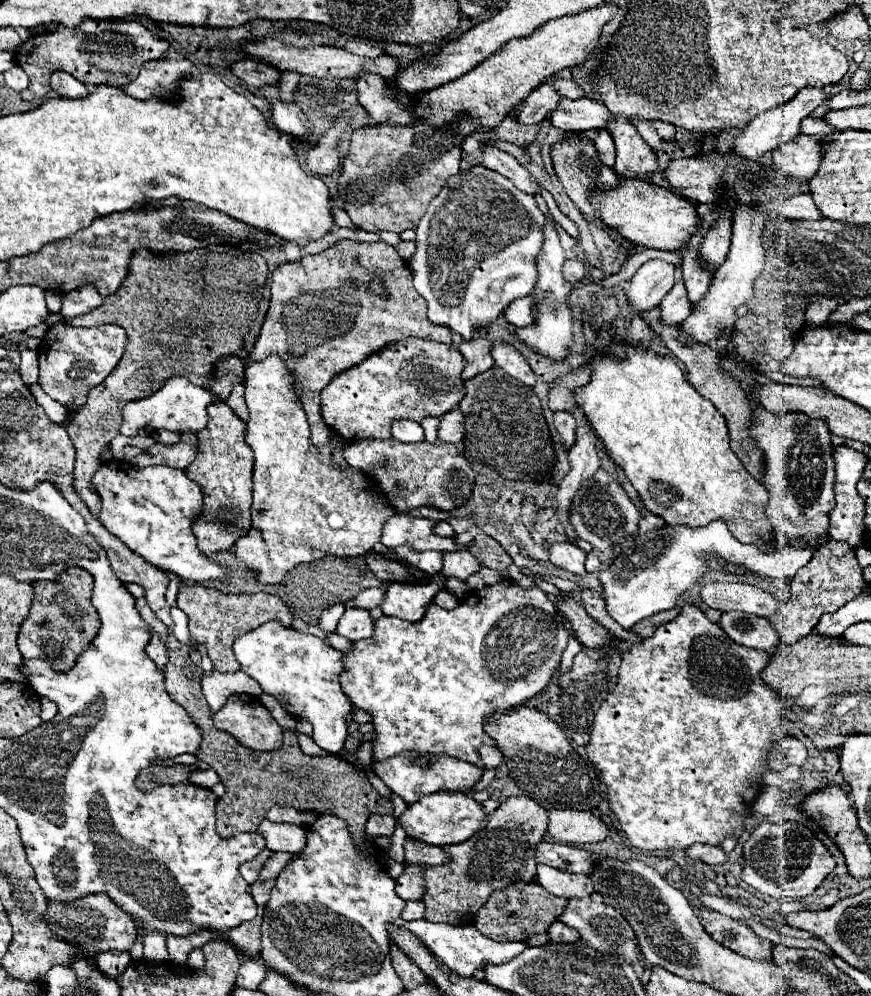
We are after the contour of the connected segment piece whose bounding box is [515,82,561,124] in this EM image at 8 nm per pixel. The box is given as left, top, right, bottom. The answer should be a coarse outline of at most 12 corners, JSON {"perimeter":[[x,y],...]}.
{"perimeter":[[553,84],[533,90],[517,118],[521,124],[539,124],[561,102]]}

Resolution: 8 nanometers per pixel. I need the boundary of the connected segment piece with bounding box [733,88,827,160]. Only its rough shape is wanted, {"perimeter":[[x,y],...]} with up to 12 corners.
{"perimeter":[[823,88],[751,120],[733,152],[761,158],[799,134],[799,124],[827,100]]}

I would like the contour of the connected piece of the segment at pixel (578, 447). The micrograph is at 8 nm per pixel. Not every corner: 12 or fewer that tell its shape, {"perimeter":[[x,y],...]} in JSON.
{"perimeter":[[577,426],[569,452],[571,470],[557,490],[555,516],[567,540],[577,544],[569,508],[577,488],[599,470],[597,438]]}

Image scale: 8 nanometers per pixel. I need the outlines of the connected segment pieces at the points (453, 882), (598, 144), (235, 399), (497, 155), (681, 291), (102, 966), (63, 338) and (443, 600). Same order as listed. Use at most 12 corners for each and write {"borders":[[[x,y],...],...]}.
{"borders":[[[507,798],[423,868],[425,918],[471,926],[495,890],[537,878],[547,812]],[[599,130],[595,148],[599,160],[613,168],[615,144],[607,130]],[[237,388],[229,394],[227,404],[243,422],[249,412],[245,408],[245,388]],[[483,144],[483,166],[509,178],[527,194],[539,182],[511,156]],[[681,280],[661,300],[667,324],[683,322],[691,302]],[[101,952],[99,970],[117,978],[131,962],[129,952]],[[55,324],[39,384],[69,410],[87,402],[125,348],[117,324]],[[449,590],[433,598],[445,610],[457,608],[459,598]]]}

